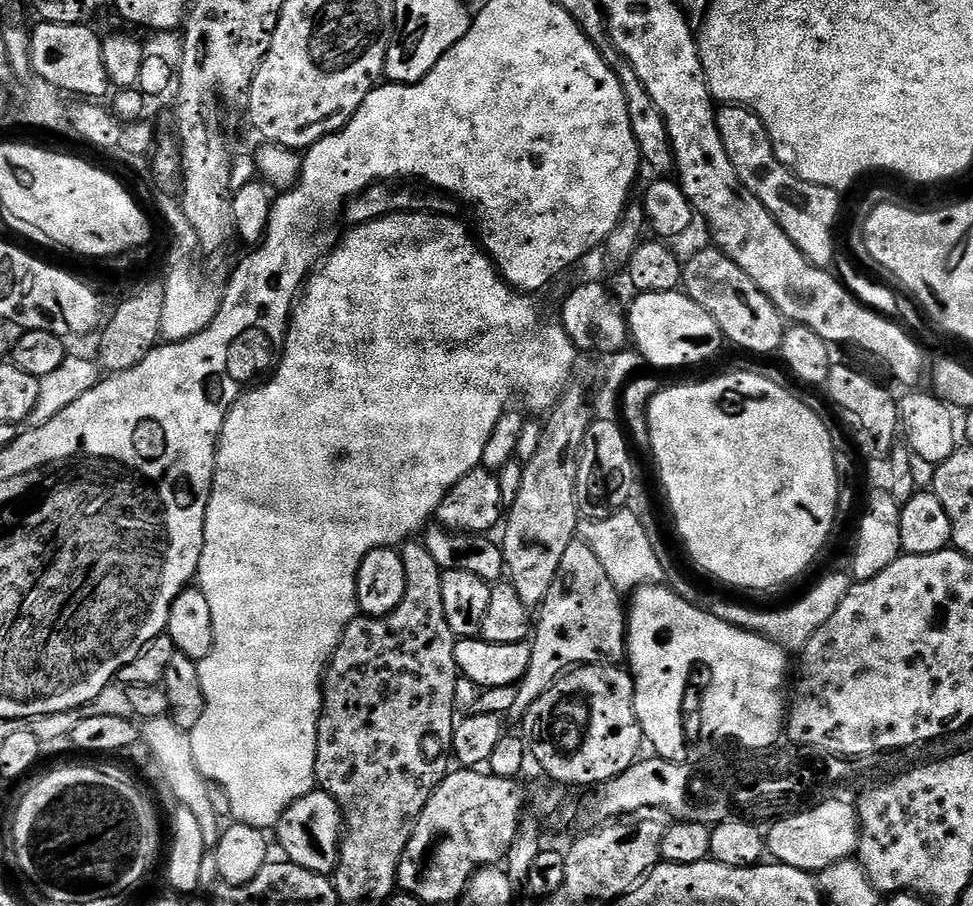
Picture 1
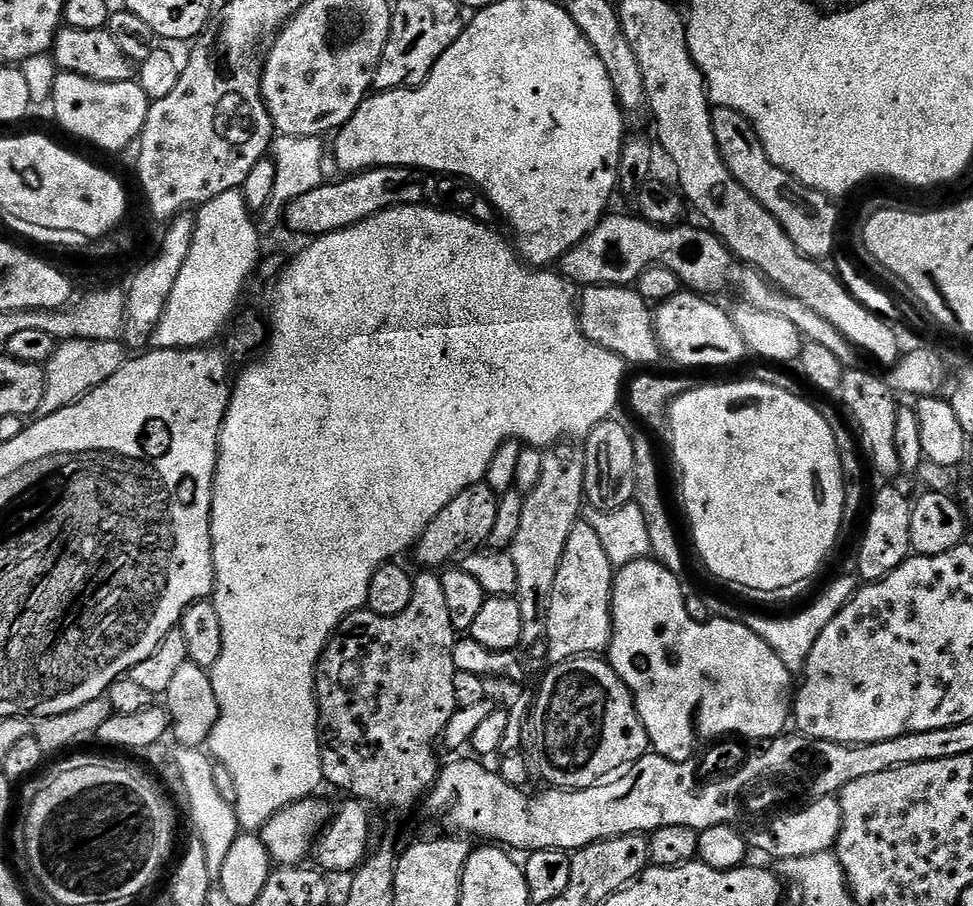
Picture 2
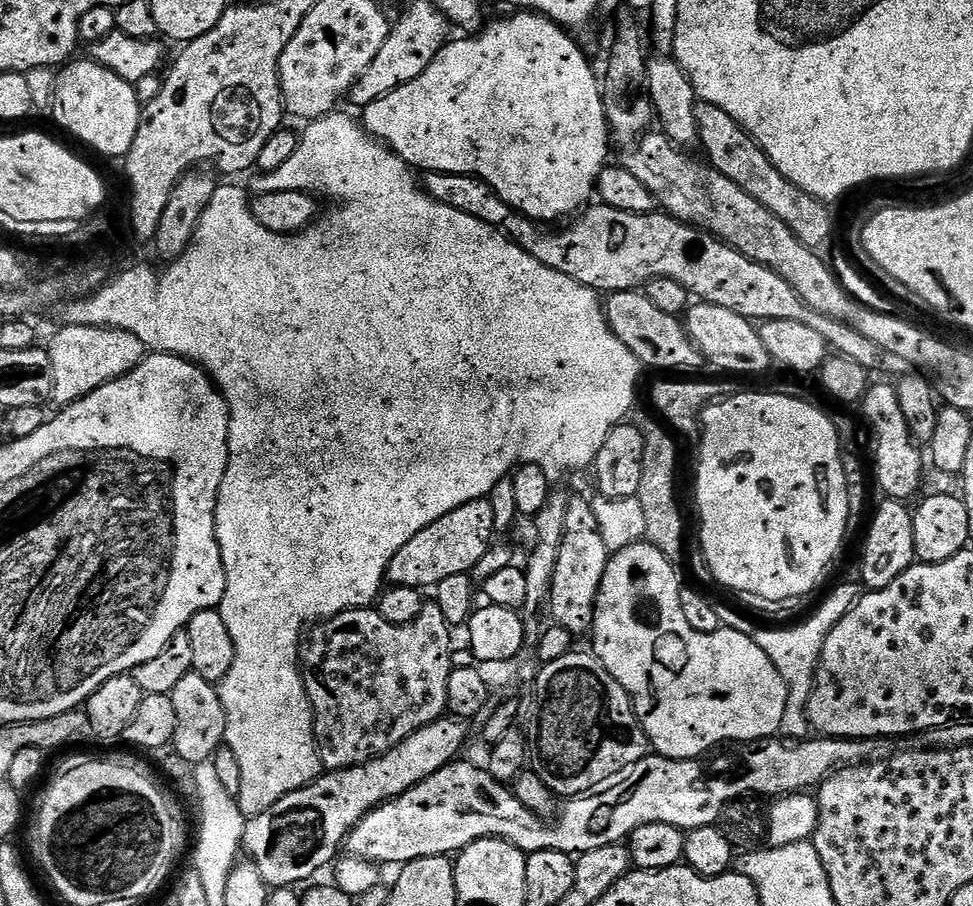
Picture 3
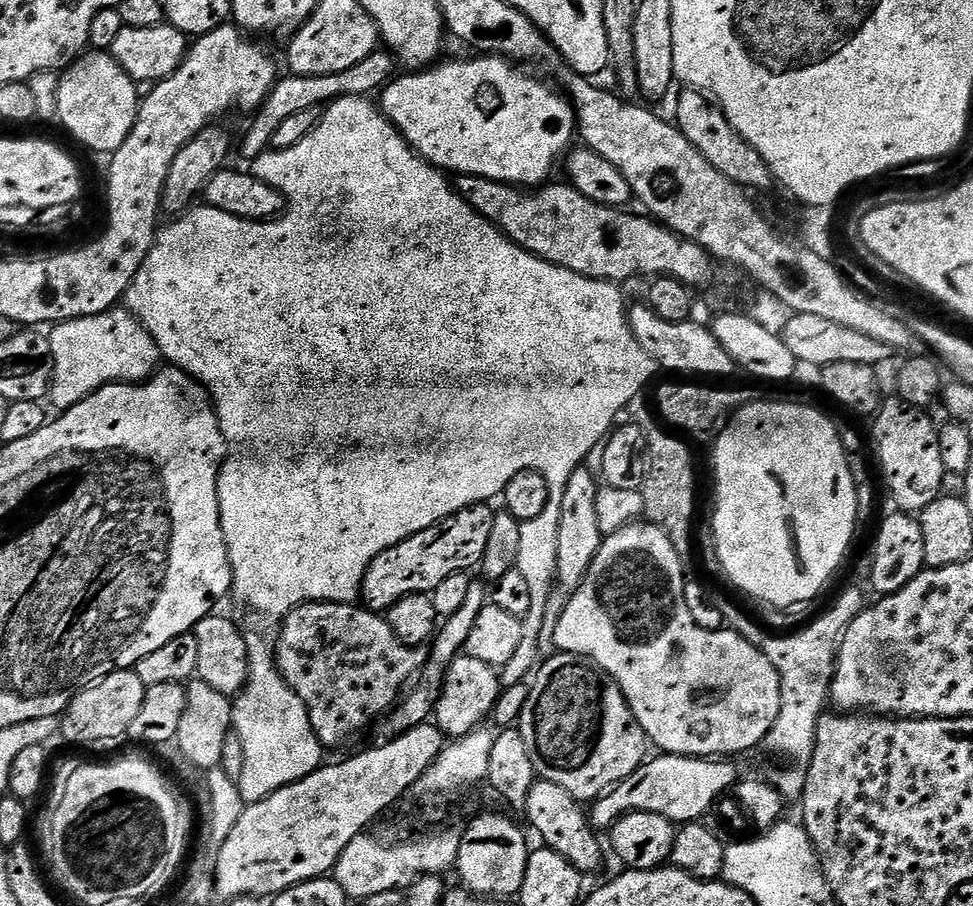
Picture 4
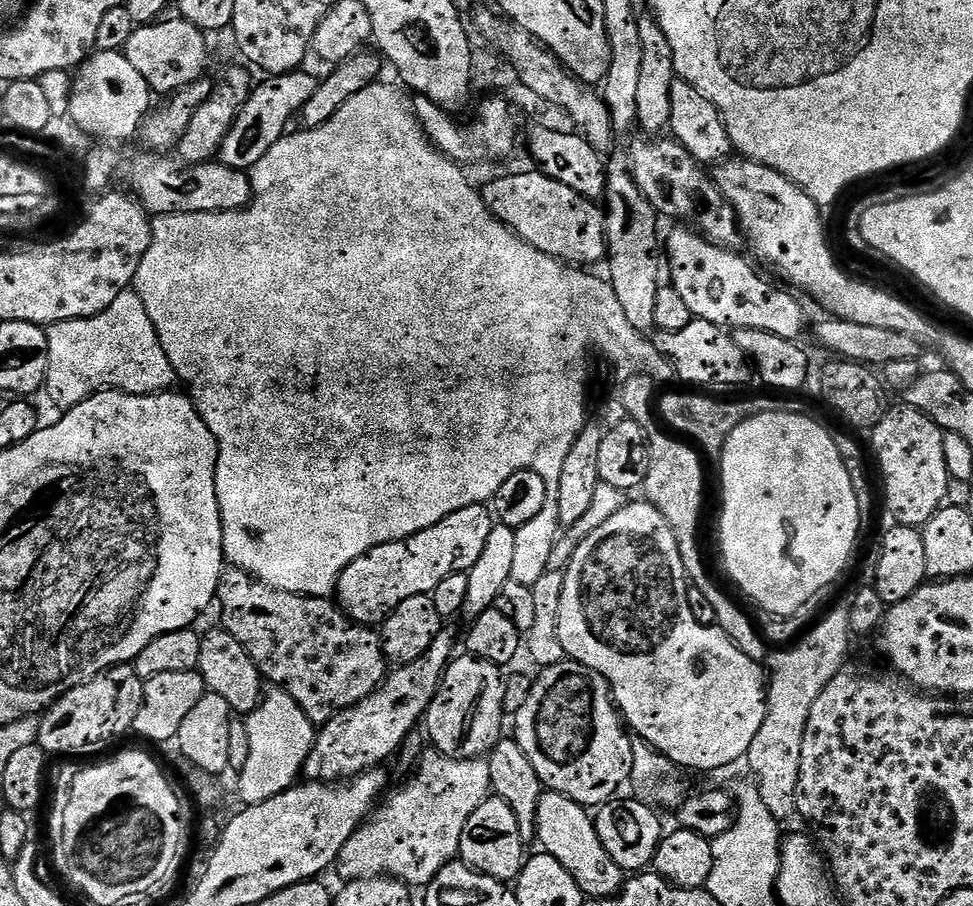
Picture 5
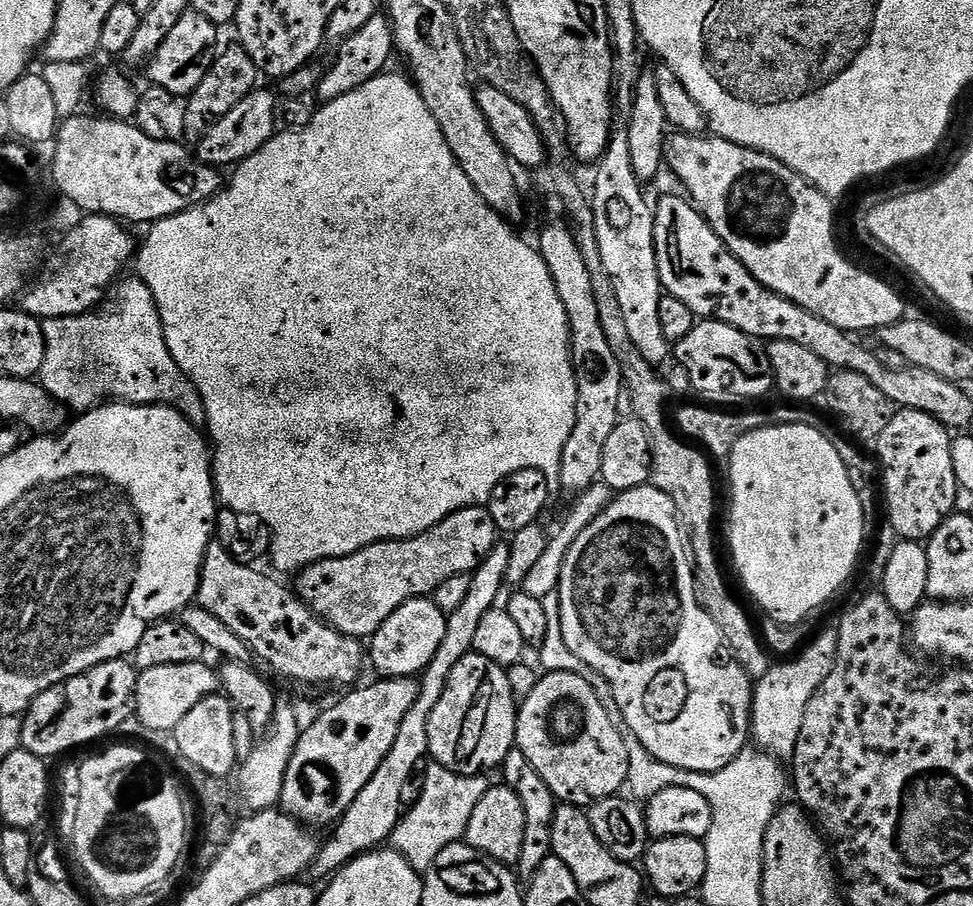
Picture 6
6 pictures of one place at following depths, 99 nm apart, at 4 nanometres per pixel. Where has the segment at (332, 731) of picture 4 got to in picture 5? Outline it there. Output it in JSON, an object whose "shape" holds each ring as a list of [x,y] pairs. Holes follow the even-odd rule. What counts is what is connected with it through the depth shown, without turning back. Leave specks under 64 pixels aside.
{"shape":[[[231,566],[220,575],[215,603],[220,604],[222,627],[254,658],[261,676],[269,685],[285,689],[309,716],[313,725],[322,726],[341,708],[349,708],[374,694],[390,672],[390,661],[384,654],[379,631],[366,624],[357,624],[344,612],[339,603],[322,596],[299,596],[271,588],[255,580],[248,572]]]}

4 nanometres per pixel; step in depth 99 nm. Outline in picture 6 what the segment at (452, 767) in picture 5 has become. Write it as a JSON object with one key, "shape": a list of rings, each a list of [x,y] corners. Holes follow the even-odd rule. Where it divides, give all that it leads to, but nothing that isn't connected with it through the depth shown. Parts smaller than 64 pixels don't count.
{"shape":[[[435,762],[429,763],[424,776],[424,784],[416,804],[401,817],[390,837],[391,847],[400,852],[419,872],[428,871],[438,854],[450,844],[457,843],[466,833],[470,816],[475,806],[481,801],[482,795],[489,788],[489,781],[485,777],[458,775],[457,772],[446,770]]]}

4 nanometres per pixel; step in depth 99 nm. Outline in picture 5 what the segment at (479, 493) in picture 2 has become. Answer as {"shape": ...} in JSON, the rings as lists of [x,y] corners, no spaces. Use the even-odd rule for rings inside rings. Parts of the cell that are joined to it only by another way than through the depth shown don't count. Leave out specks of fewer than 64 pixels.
{"shape":[[[475,504],[442,518],[442,522],[438,522],[410,538],[378,546],[374,550],[362,554],[362,558],[354,558],[354,562],[350,562],[350,566],[346,566],[346,570],[342,570],[336,583],[335,599],[348,617],[355,620],[357,624],[383,625],[388,615],[398,606],[402,606],[402,602],[406,602],[406,598],[427,596],[438,586],[438,582],[442,582],[442,578],[450,578],[450,574],[455,572],[468,573],[474,566],[474,562],[478,562],[482,549],[485,548],[488,541],[493,523],[493,513],[485,505]]]}

